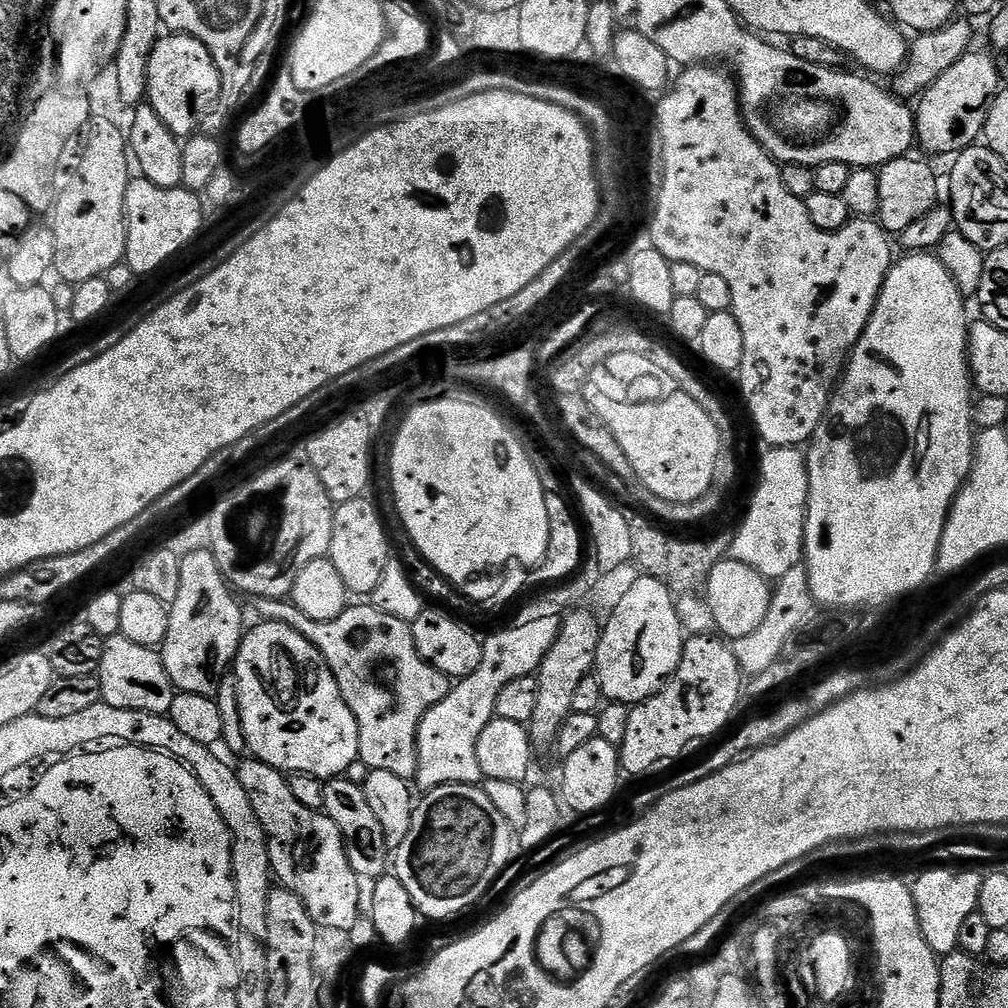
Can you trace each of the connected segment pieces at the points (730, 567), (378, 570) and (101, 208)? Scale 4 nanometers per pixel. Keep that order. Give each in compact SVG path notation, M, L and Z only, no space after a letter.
M731 558L718 561L706 585L706 599L708 609L712 611L715 631L732 642L754 634L754 630L758 630L758 626L762 626L762 622L766 622L766 616L770 614L773 591L768 577L758 570Z
M368 498L351 500L335 509L334 534L328 556L338 569L338 574L342 574L342 582L346 582L348 591L353 597L371 597L382 580L390 553L388 553L388 532L384 529L384 520Z
M98 115L88 122L88 144L84 144L84 164L80 164L80 172L72 176L72 184L57 191L54 215L50 227L56 243L54 272L65 284L78 285L96 276L104 276L110 266L118 266L126 257L128 245L128 223L124 213L124 195L130 179L130 149L123 127L119 128L112 120Z

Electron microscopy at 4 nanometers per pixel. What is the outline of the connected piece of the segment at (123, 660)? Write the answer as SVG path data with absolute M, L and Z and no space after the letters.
M122 635L105 639L98 675L103 703L122 710L149 712L152 716L162 716L167 714L178 695L177 689L173 688L170 682L170 674L166 674L166 666L159 651L138 646L138 642L130 642L130 638Z

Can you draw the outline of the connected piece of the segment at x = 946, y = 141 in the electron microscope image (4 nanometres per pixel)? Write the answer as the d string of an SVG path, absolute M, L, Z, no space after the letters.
M970 50L961 60L954 62L942 78L935 80L922 93L918 100L920 105L915 105L916 138L919 147L928 152L937 152L940 156L947 152L957 154L981 139L990 106L1002 91L1002 81L995 59L987 51L976 51Z

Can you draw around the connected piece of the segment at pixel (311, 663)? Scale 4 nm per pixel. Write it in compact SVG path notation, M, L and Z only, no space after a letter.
M277 620L260 622L257 628L249 627L247 631L245 631L244 639L240 641L240 653L236 656L234 673L238 680L238 710L241 712L241 724L242 730L245 732L247 751L251 753L255 759L285 774L316 776L319 780L325 782L343 777L345 773L347 773L344 771L346 771L352 763L355 765L357 761L359 761L360 743L358 742L358 722L354 718L350 706L346 706L346 698L342 698L342 690L338 690L338 682L334 678L330 666L324 661L324 656L298 630L294 630L285 624L279 624Z

